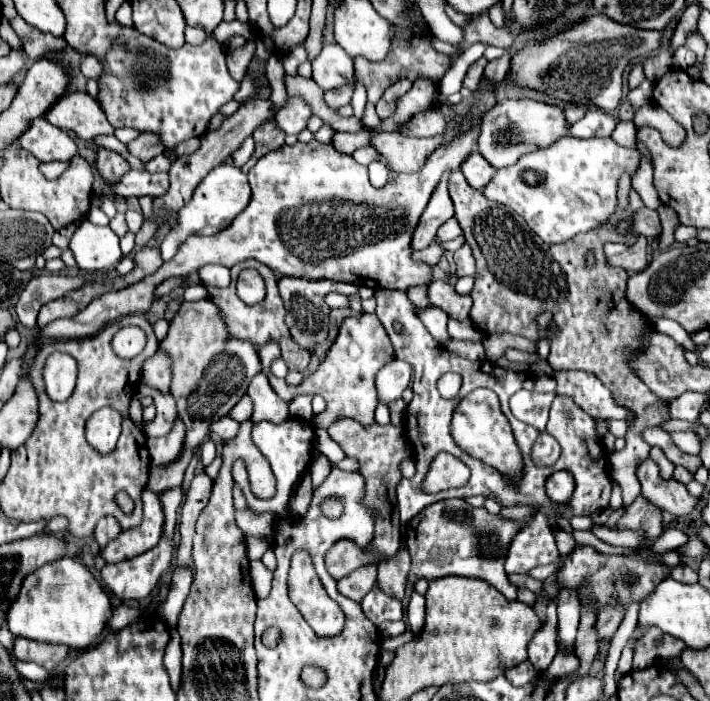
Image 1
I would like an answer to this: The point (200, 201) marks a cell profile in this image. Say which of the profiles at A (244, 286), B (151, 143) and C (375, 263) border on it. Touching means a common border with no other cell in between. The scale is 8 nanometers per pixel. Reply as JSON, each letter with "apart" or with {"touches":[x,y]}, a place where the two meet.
{"A":"apart","B":"apart","C":{"touches":[221,230]}}

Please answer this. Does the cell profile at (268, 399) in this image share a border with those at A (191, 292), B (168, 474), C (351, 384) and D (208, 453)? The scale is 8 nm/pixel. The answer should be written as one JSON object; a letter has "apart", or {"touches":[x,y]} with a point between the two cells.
{"A":"apart","B":{"touches":[251,379]},"C":{"touches":[274,390]},"D":"apart"}

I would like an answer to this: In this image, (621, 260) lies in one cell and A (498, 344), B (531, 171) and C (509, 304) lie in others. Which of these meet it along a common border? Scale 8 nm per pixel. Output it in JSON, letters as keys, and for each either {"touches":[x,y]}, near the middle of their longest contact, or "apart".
{"A":"apart","B":"apart","C":{"touches":[616,267]}}

